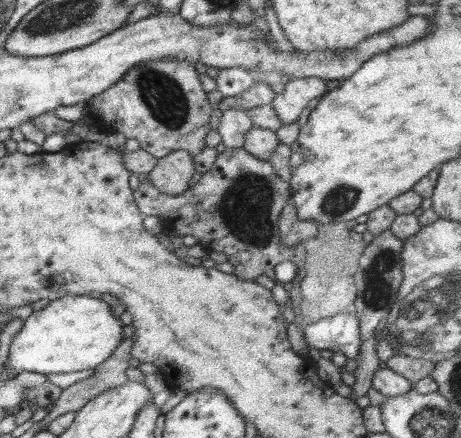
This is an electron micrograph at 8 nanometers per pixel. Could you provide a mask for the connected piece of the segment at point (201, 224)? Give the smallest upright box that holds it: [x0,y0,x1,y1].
[132,147,307,314]

